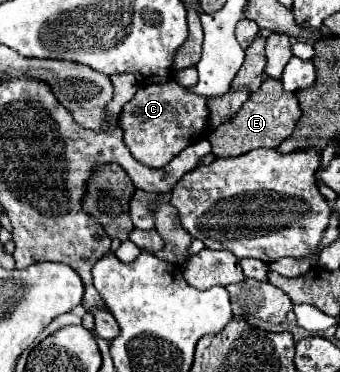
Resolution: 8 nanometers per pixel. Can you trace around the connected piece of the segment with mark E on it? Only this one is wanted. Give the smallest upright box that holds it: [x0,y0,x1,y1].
[209,79,301,157]

